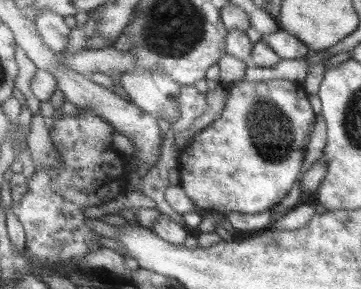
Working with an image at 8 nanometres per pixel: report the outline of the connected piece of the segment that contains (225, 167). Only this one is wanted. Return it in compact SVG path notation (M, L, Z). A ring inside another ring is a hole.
M241 79L236 82L231 82L231 88L227 90L227 100L225 100L225 104L223 104L223 110L221 110L219 117L209 126L206 126L202 131L194 135L193 142L185 145L185 147L178 152L176 163L176 169L180 179L178 186L183 189L185 195L197 205L197 207L200 207L206 213L213 211L217 214L224 215L235 211L237 213L255 214L270 210L287 195L287 192L291 189L291 185L295 183L295 179L300 175L299 171L304 159L305 147L307 147L307 143L312 134L314 120L315 115L310 105L308 95L305 93L301 83L283 79L271 79L266 82L251 82Z

